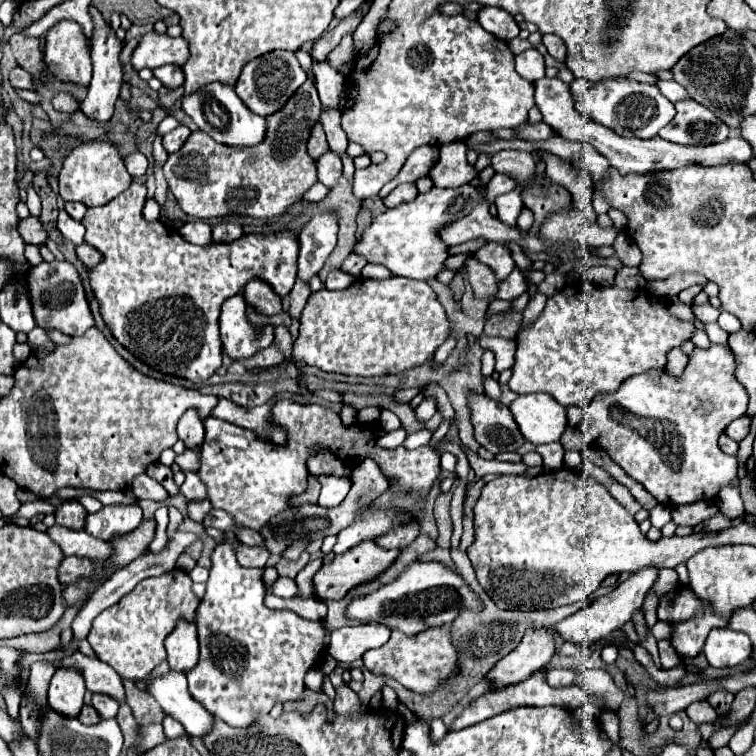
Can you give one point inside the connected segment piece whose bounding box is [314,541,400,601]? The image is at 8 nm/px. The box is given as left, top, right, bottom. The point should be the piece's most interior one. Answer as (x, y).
(366, 560)

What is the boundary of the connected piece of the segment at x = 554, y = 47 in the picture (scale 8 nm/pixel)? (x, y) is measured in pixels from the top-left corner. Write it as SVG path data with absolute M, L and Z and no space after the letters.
M546 35L544 39L542 39L542 43L546 45L546 49L548 49L548 53L556 59L556 61L564 61L566 59L566 45L564 45L564 41L560 39L560 37L556 37L556 35Z

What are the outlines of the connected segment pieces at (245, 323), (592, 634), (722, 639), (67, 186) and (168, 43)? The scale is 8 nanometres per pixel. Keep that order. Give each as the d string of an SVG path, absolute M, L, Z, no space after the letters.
M232 295L220 311L220 337L224 351L232 359L246 359L266 349L274 341L274 325L256 327L248 321L244 295Z
M642 567L640 571L632 573L624 583L620 583L612 593L594 599L586 609L570 615L568 619L560 621L554 625L554 631L558 633L558 637L562 641L572 641L572 643L580 643L590 647L592 643L596 643L598 639L604 639L610 635L610 631L614 631L616 627L622 627L624 623L628 623L634 615L634 611L638 611L646 599L646 593L652 589L652 585L658 579L660 569L658 567Z
M712 629L704 643L704 655L712 667L736 667L752 653L746 633L732 629Z
M62 135L62 143L64 145L60 151L64 151L64 161L58 175L58 183L60 197L64 201L82 201L88 207L106 205L122 191L126 191L126 187L132 183L132 177L124 165L124 157L120 155L120 147L114 141L90 141Z
M146 33L135 49L131 64L136 71L148 68L154 70L166 63L184 65L184 59L188 59L188 47L182 37L168 37L158 33Z

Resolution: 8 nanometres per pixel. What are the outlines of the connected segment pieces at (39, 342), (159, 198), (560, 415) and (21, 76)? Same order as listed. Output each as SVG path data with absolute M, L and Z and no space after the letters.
M34 327L34 329L28 333L28 345L30 345L32 349L44 347L44 349L48 349L48 351L54 347L54 343L46 337L44 329L40 329L40 327Z
M160 165L154 166L154 176L157 185L154 198L158 204L162 206L166 202L167 192L169 188L162 167Z
M548 393L518 395L510 403L510 411L526 441L534 445L558 441L568 425L566 407Z
M14 67L10 71L10 83L12 87L20 87L20 89L32 89L32 77L28 71L24 71L22 67Z

